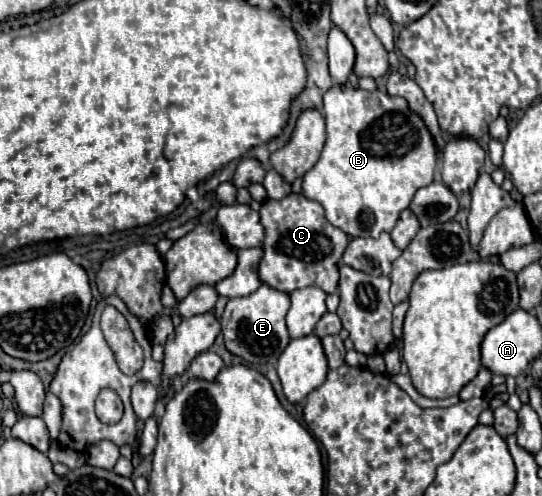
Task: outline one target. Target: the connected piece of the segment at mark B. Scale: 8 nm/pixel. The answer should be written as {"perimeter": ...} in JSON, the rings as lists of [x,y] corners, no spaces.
{"perimeter":[[[346,82],[346,84],[336,84],[336,86],[332,86],[332,88],[324,94],[324,110],[322,110],[322,112],[324,112],[324,118],[326,118],[326,134],[328,134],[328,138],[326,138],[326,146],[324,146],[324,150],[322,150],[318,162],[316,162],[314,168],[308,170],[306,176],[304,176],[304,182],[302,182],[302,192],[304,192],[304,196],[306,196],[308,200],[320,202],[320,204],[324,206],[324,210],[326,210],[328,222],[334,224],[336,228],[344,230],[346,234],[354,236],[354,238],[358,238],[358,236],[372,236],[372,238],[376,238],[376,236],[380,236],[382,232],[390,232],[390,230],[396,226],[396,220],[398,220],[400,212],[406,210],[408,204],[412,202],[412,196],[416,194],[416,190],[422,188],[422,186],[432,184],[432,180],[434,180],[434,170],[436,170],[436,162],[438,162],[438,146],[436,146],[434,136],[430,134],[428,126],[424,124],[424,120],[422,120],[416,112],[412,112],[412,110],[408,108],[408,102],[406,102],[404,98],[400,98],[400,96],[388,96],[386,92],[380,92],[380,90],[372,90],[372,92],[360,90],[360,88],[354,88],[354,86],[348,84],[348,82]]]}

